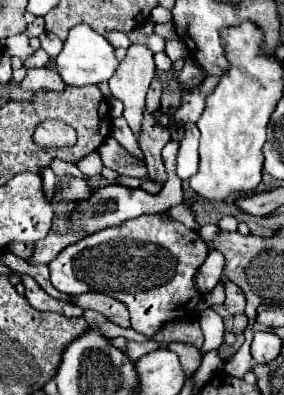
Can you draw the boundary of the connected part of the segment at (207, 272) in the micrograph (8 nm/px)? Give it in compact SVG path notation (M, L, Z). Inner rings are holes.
M212 250L206 262L200 266L200 272L196 274L196 288L202 294L208 294L220 282L222 270L224 270L224 256L218 250Z

